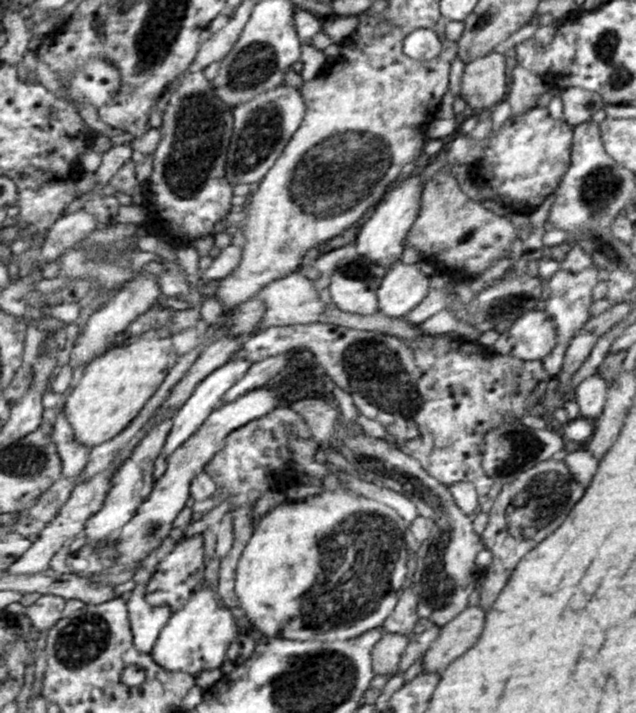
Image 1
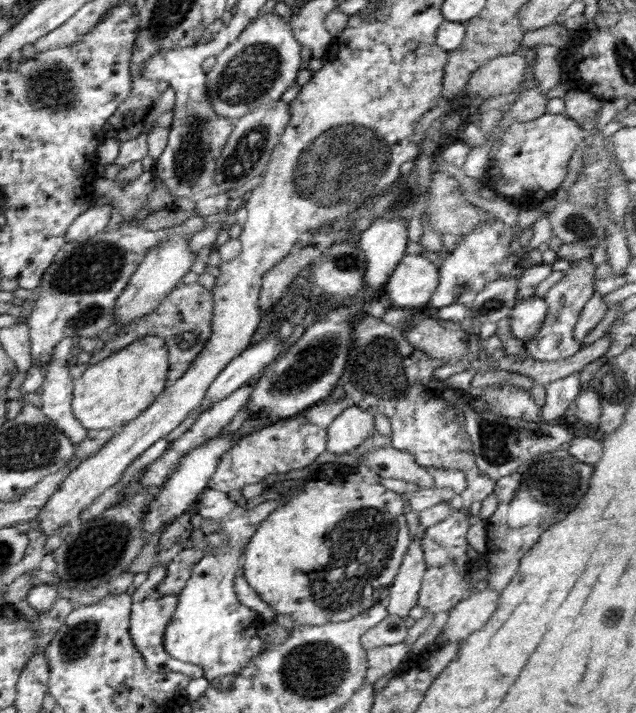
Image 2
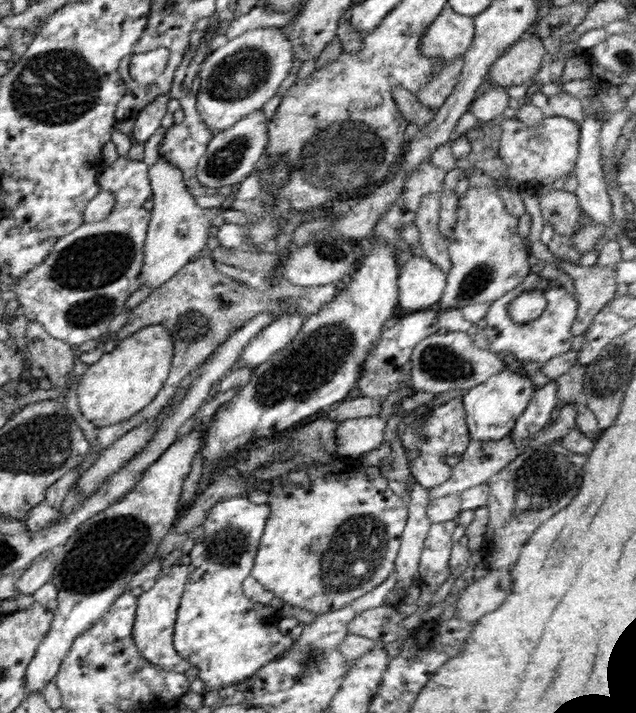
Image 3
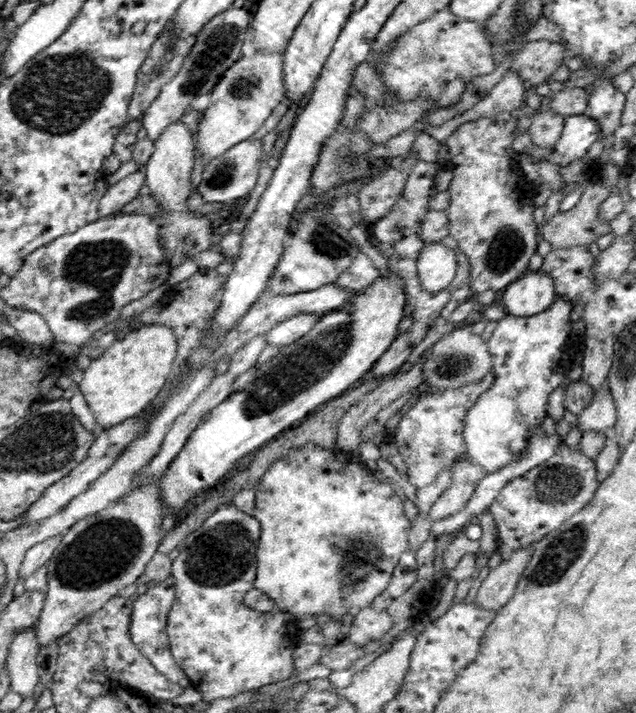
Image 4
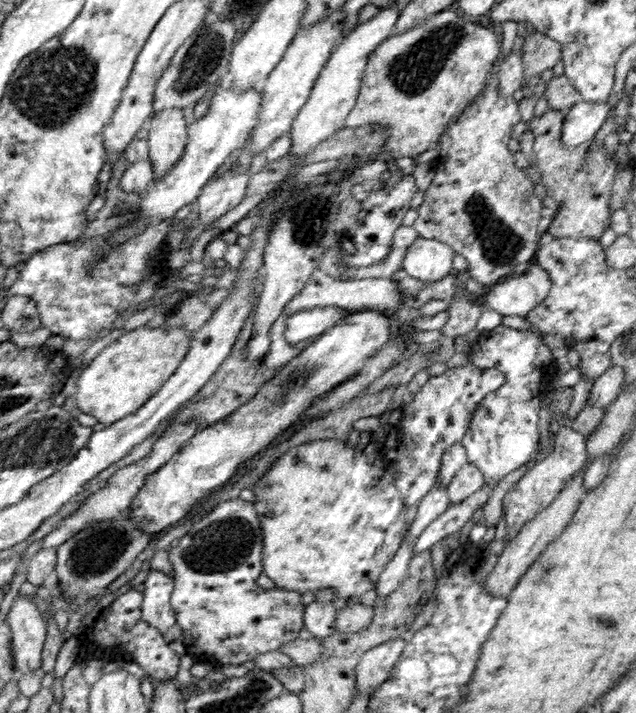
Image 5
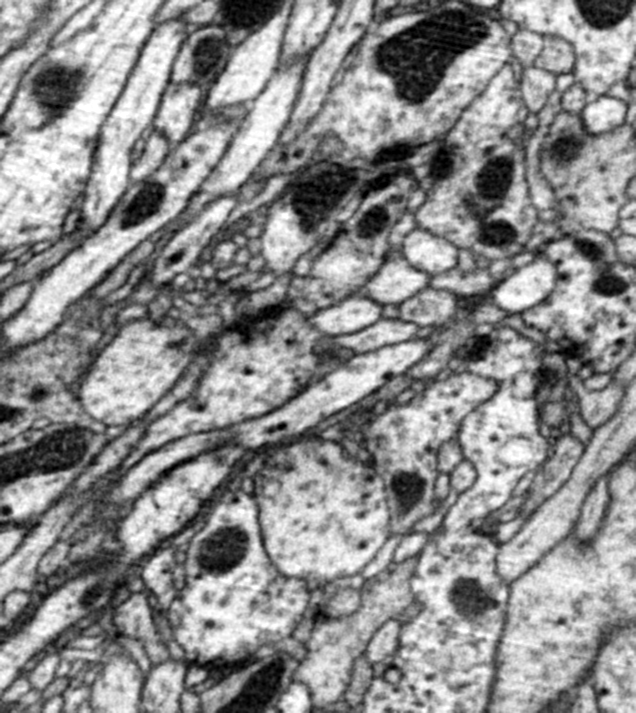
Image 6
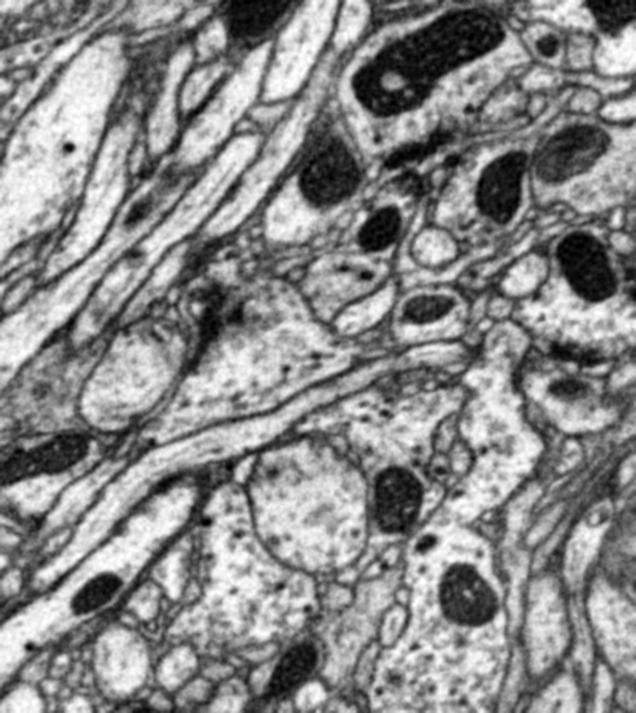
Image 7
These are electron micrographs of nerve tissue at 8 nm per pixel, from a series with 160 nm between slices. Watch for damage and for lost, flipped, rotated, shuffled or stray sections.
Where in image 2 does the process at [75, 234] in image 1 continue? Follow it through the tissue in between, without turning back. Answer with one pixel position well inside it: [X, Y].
[88, 225]

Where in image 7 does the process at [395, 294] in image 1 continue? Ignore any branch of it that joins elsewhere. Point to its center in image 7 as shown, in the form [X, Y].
[433, 248]

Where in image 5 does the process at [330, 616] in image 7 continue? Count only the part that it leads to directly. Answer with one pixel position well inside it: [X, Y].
[325, 689]

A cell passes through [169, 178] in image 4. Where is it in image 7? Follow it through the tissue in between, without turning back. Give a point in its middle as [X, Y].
[202, 82]

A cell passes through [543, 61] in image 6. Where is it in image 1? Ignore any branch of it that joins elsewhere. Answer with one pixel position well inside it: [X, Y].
[483, 83]

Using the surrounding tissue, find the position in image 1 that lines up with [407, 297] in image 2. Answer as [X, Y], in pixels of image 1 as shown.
[401, 305]

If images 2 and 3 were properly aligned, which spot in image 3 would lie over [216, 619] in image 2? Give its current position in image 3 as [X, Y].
[220, 617]

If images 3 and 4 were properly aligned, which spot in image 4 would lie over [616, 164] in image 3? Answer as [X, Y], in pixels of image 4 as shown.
[625, 159]

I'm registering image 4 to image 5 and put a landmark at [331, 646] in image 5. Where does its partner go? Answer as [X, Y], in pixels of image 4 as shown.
[342, 650]

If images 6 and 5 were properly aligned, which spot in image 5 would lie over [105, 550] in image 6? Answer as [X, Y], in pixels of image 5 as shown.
[103, 543]

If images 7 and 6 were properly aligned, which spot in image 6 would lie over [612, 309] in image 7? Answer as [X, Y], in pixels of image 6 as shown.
[624, 312]

